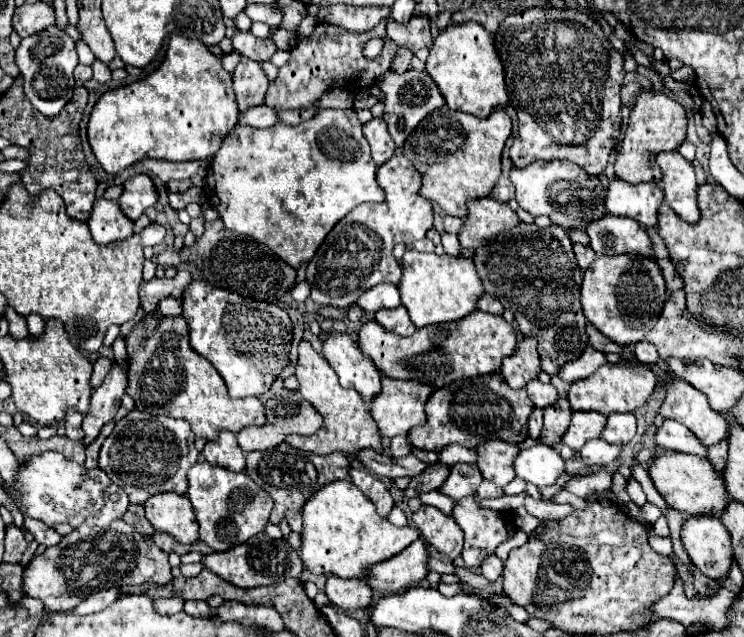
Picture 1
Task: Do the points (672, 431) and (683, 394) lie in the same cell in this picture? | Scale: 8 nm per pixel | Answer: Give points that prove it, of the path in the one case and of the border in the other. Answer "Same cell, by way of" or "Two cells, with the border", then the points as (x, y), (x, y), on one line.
Two cells, with the border (667, 419), (671, 418), (681, 422), (686, 428), (695, 433), (698, 440), (704, 446), (709, 447)

